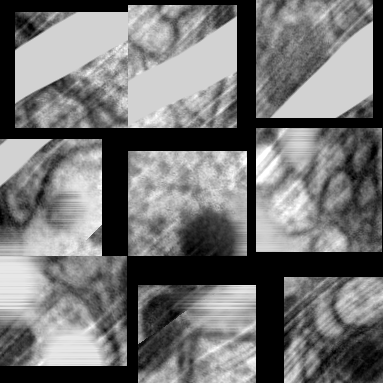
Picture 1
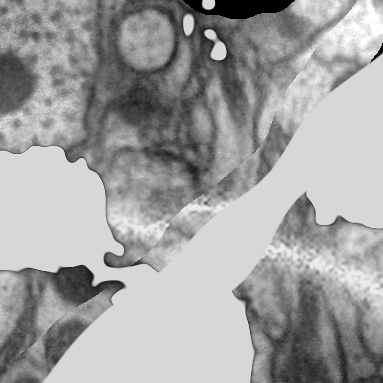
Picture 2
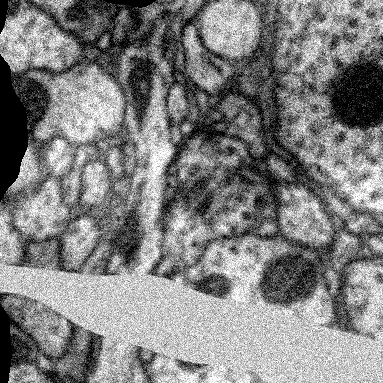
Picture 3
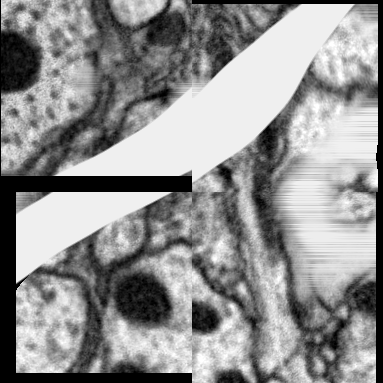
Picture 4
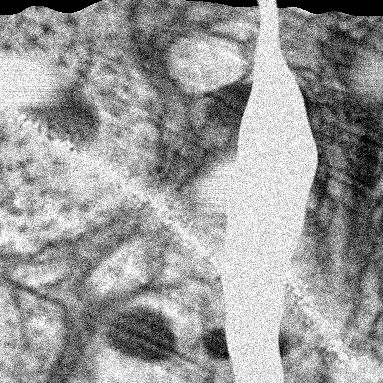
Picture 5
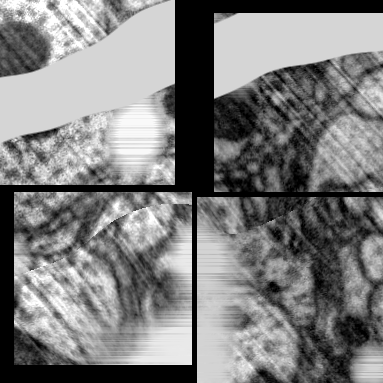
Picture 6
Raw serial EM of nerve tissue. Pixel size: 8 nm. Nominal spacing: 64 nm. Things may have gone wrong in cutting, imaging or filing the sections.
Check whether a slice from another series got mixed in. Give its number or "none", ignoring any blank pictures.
none

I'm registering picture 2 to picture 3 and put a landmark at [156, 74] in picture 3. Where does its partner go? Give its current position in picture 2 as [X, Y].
[223, 102]

